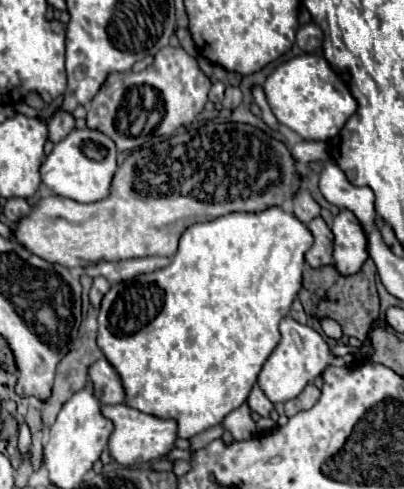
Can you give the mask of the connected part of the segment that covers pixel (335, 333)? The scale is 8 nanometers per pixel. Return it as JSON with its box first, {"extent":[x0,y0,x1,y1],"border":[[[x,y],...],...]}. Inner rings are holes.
{"extent":[321,319,343,341],"border":[[[321,319],[321,327],[323,327],[325,335],[331,337],[331,339],[335,339],[335,341],[339,341],[343,337],[343,331],[341,331],[339,323],[333,321],[333,319]]]}

